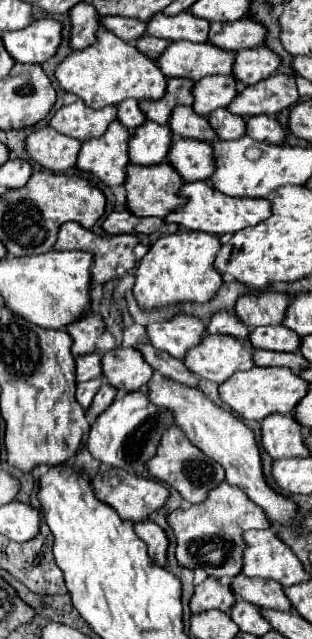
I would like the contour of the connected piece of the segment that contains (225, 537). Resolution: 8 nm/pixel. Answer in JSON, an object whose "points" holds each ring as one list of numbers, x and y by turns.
{"points":[[227,482,211,490,207,500,203,500,201,504,173,510,167,520,177,536,177,562,185,568,203,568,209,576,219,580,231,580,243,568,243,552,247,548,243,532,271,526,263,508,251,502,251,498,243,490]]}

